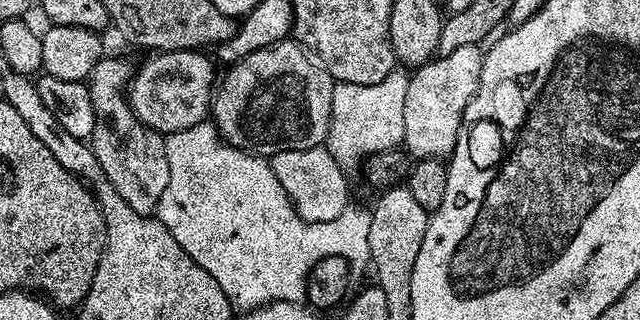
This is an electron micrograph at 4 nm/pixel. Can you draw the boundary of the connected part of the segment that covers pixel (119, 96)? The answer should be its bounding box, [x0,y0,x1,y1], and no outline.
[87,57,167,215]

